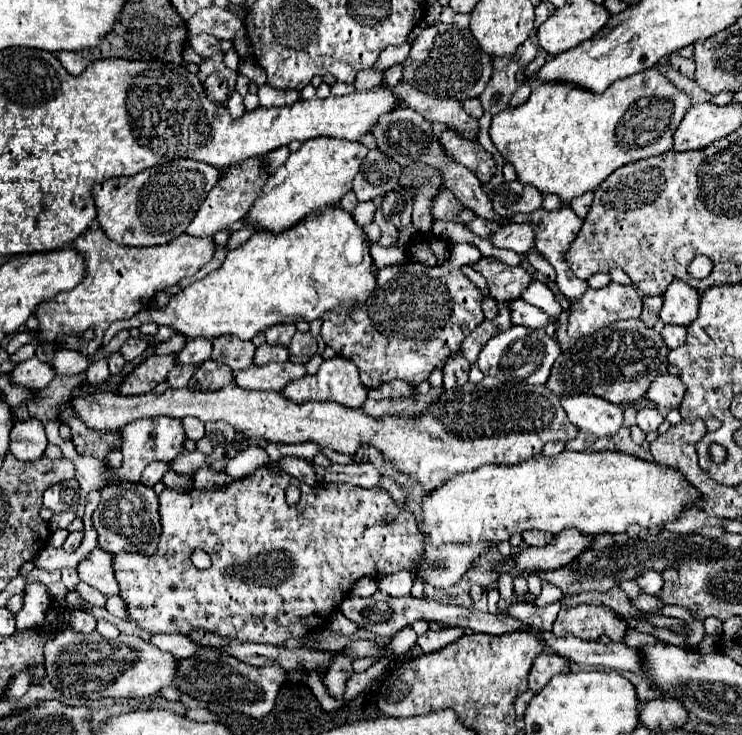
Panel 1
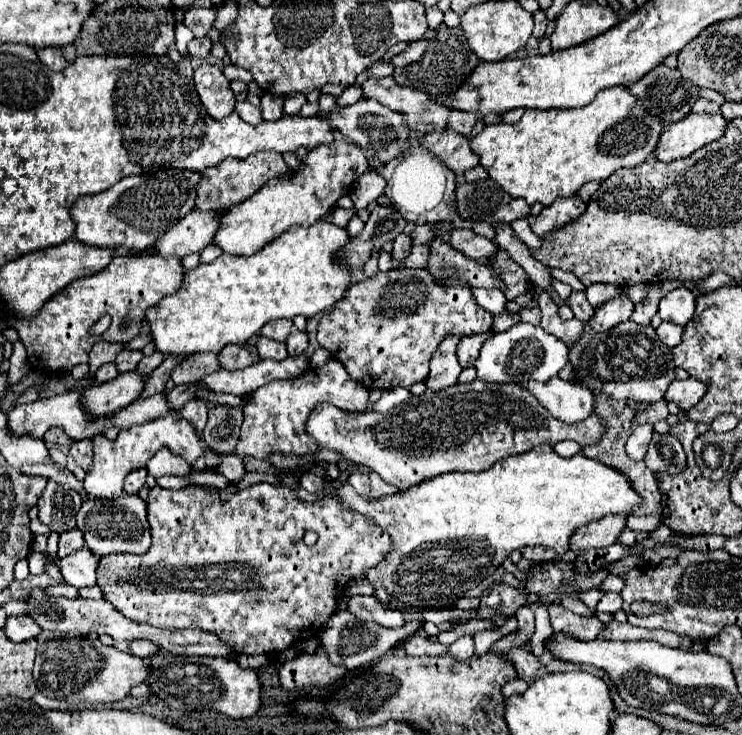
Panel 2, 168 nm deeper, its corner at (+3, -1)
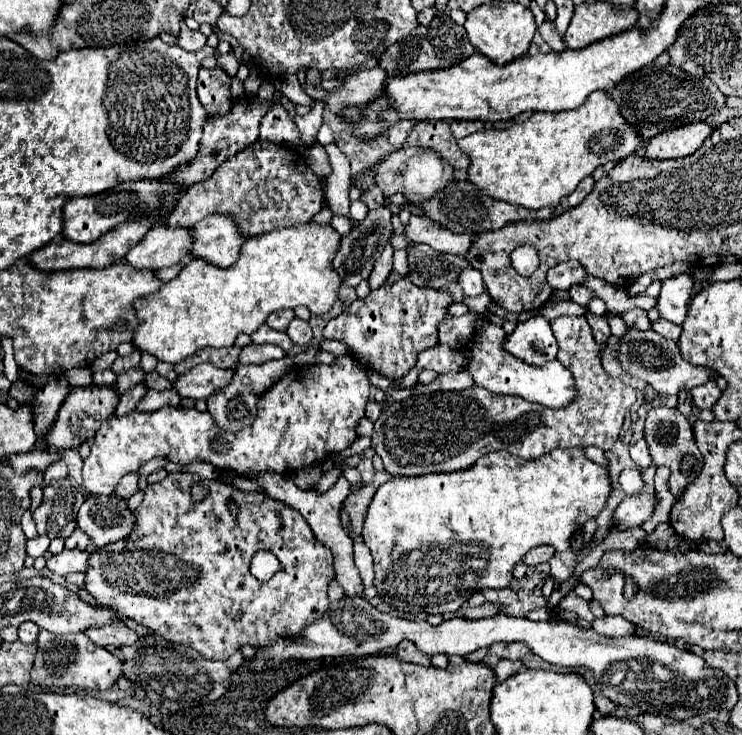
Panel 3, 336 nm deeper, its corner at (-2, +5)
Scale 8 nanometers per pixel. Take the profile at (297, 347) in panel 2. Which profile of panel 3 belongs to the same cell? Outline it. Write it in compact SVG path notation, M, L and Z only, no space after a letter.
M292 319L290 327L286 329L288 337L292 339L294 345L300 345L300 347L308 347L310 341L312 341L312 329L308 325L308 321L302 321L302 319Z

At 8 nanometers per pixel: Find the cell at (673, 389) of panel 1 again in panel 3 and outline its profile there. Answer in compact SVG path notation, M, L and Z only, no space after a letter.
M708 381L700 387L694 387L690 391L690 395L692 395L692 405L696 405L700 409L710 409L712 403L716 403L716 399L720 397L720 389L714 381Z

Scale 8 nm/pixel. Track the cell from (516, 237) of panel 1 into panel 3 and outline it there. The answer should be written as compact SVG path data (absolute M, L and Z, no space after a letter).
M412 215L410 223L406 227L406 239L410 243L426 243L436 251L466 255L472 247L474 235L472 233L454 233L426 215L422 215L422 217Z

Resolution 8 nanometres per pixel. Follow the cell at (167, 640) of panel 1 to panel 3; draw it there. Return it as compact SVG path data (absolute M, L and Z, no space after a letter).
M120 623L102 627L102 629L88 629L86 635L100 647L108 647L108 645L124 647L124 645L132 645L138 641L138 633Z

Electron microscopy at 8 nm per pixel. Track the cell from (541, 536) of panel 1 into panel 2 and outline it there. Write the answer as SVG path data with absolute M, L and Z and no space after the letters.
M525 547L521 551L521 555L533 563L547 563L547 561L553 561L557 555L553 549L547 549L547 547Z

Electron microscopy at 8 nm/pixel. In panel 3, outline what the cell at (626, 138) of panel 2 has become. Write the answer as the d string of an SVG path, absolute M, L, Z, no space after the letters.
M594 91L586 103L574 111L532 113L532 117L524 123L516 123L510 129L482 129L460 139L458 145L472 161L468 167L468 181L494 199L522 205L532 211L540 207L556 207L560 199L570 195L584 177L594 173L594 169L606 163L620 163L646 147L636 127L620 115L620 105L606 91Z

